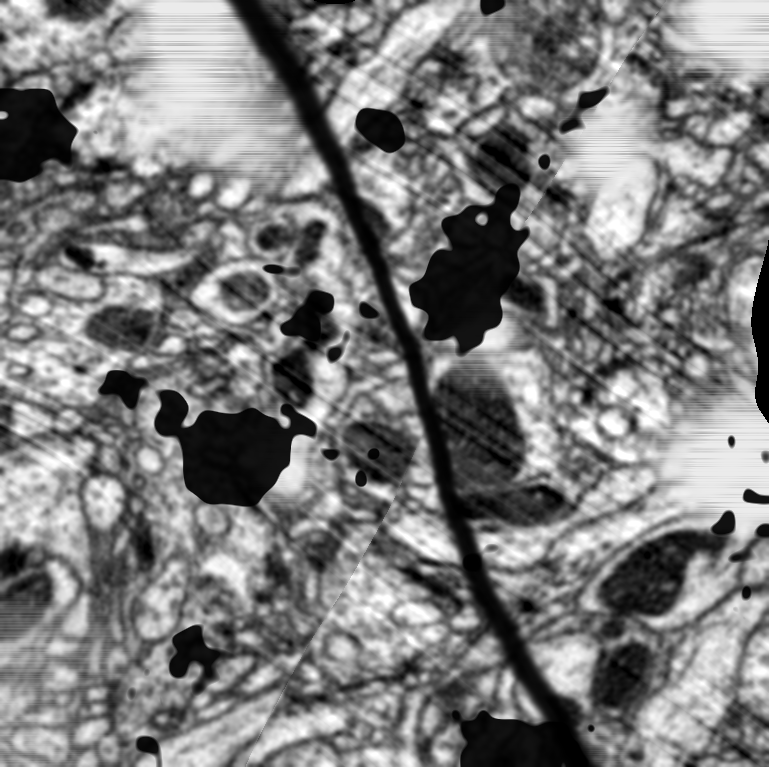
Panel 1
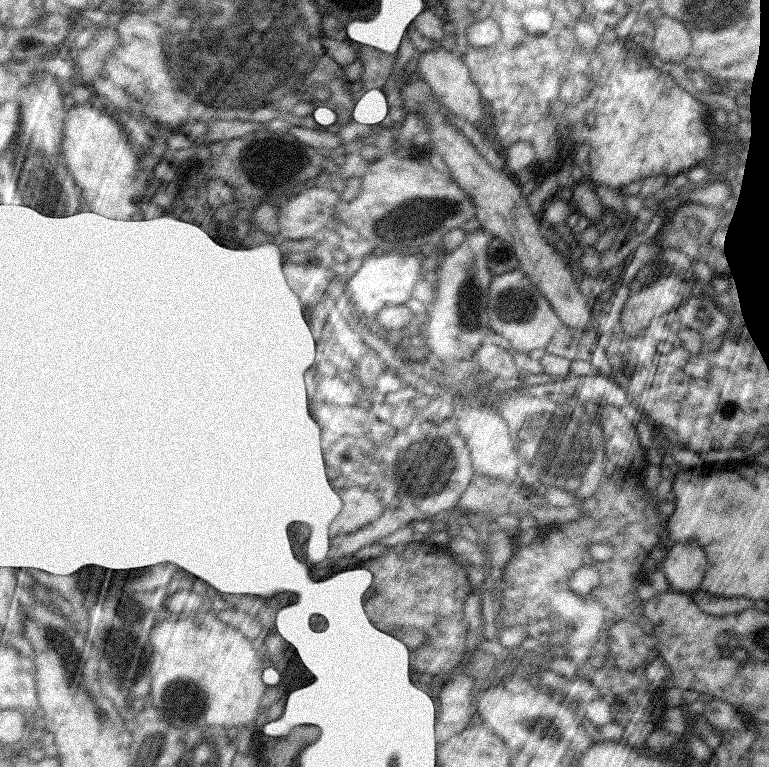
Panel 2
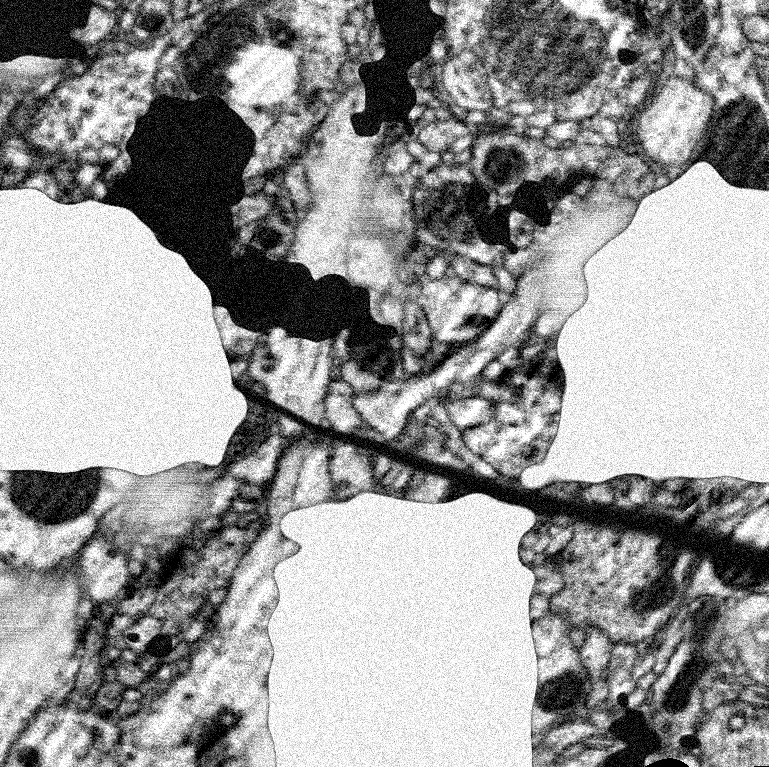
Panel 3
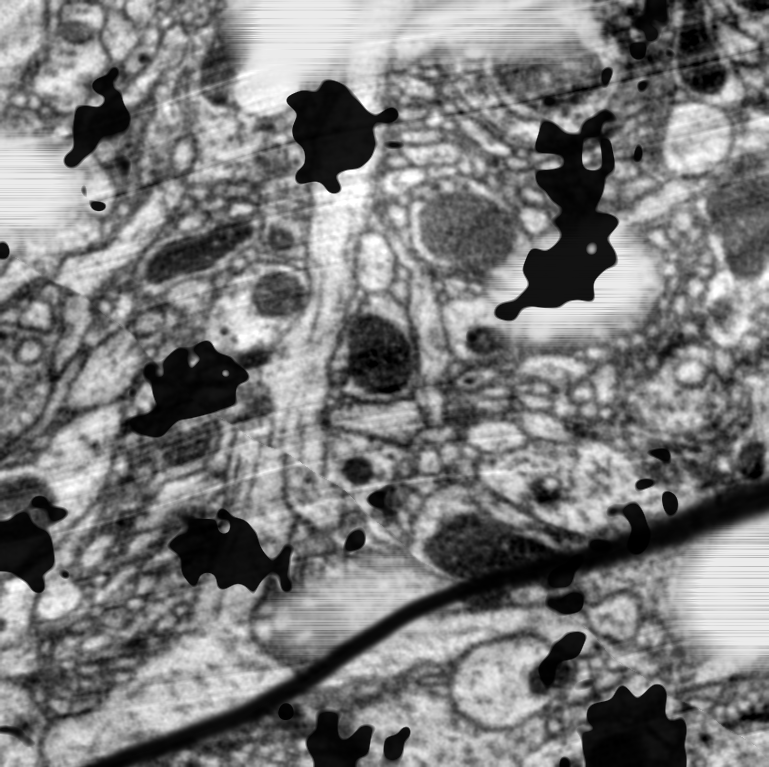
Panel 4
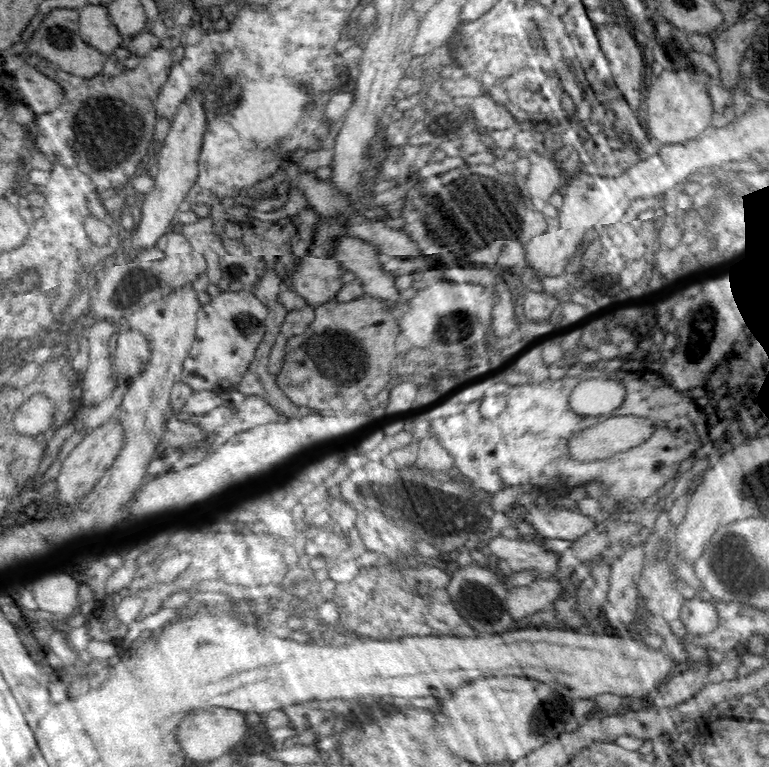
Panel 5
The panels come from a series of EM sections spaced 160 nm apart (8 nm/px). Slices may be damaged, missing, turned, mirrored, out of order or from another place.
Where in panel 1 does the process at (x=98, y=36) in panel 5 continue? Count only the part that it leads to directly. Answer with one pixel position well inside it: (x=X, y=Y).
(x=128, y=41)

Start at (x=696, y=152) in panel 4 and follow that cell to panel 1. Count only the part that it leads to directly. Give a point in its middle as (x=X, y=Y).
(x=616, y=218)

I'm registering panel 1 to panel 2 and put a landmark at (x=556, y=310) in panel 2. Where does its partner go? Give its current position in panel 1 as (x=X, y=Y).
(x=200, y=292)

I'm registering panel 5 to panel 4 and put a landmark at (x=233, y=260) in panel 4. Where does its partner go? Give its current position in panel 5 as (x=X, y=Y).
(x=199, y=290)

